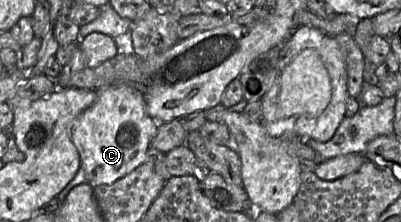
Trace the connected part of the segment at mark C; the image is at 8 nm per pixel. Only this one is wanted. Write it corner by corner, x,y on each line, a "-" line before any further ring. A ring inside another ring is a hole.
122,84
97,89
96,100
80,114
72,130
88,183
93,187
111,184
142,164
158,126
148,114
143,94
135,87

